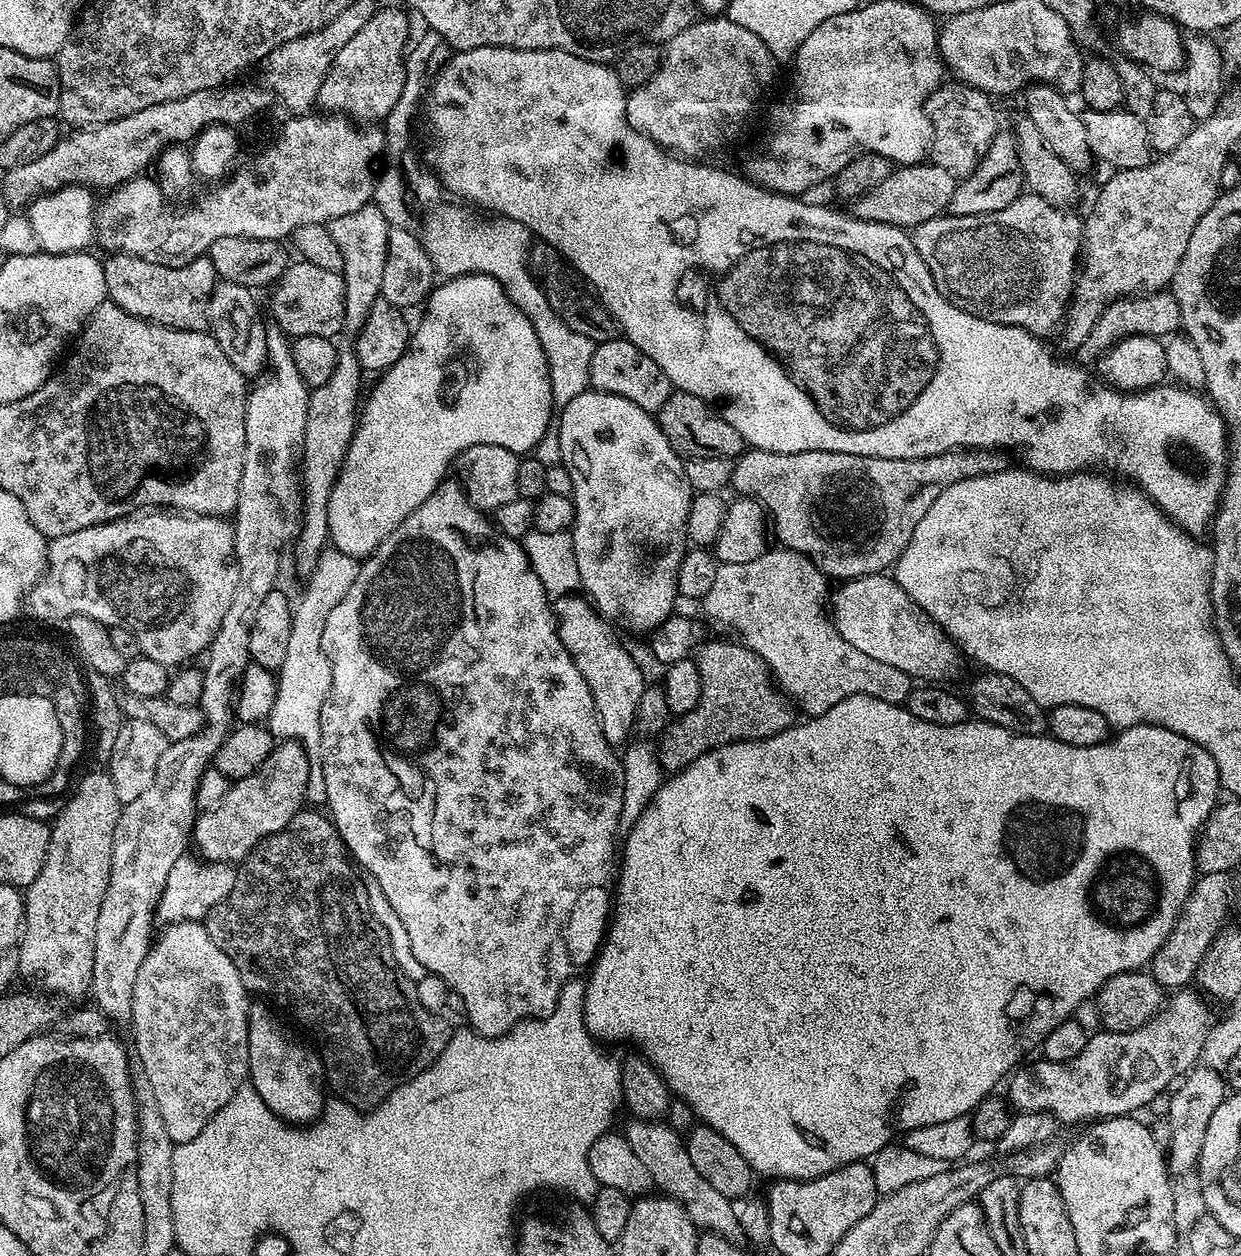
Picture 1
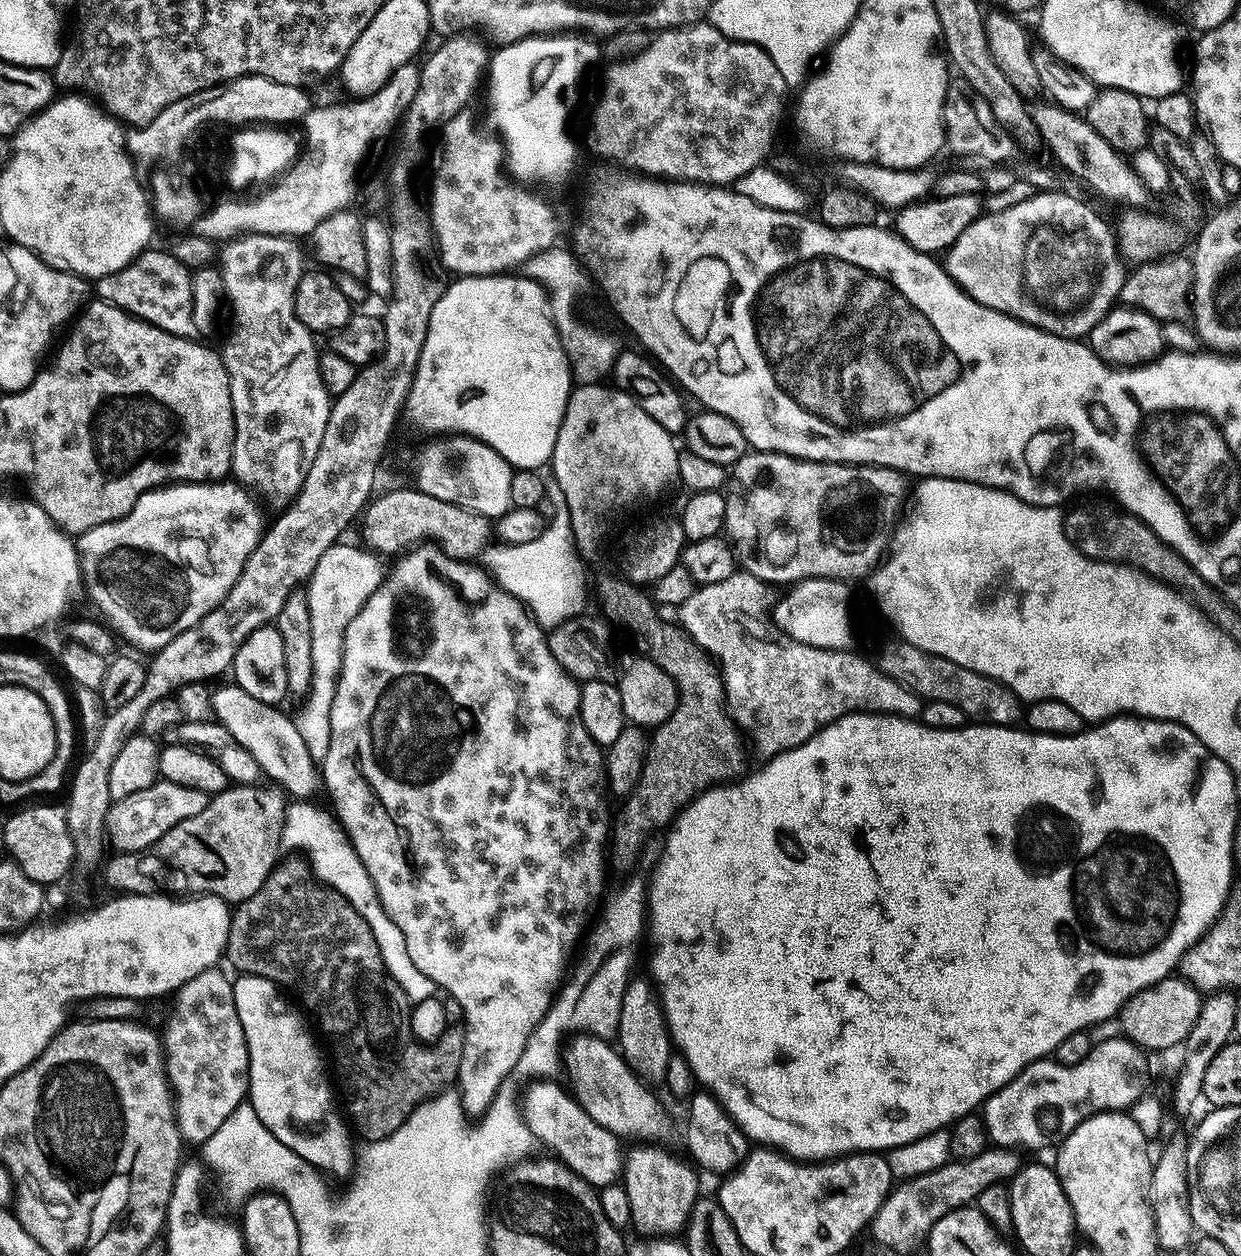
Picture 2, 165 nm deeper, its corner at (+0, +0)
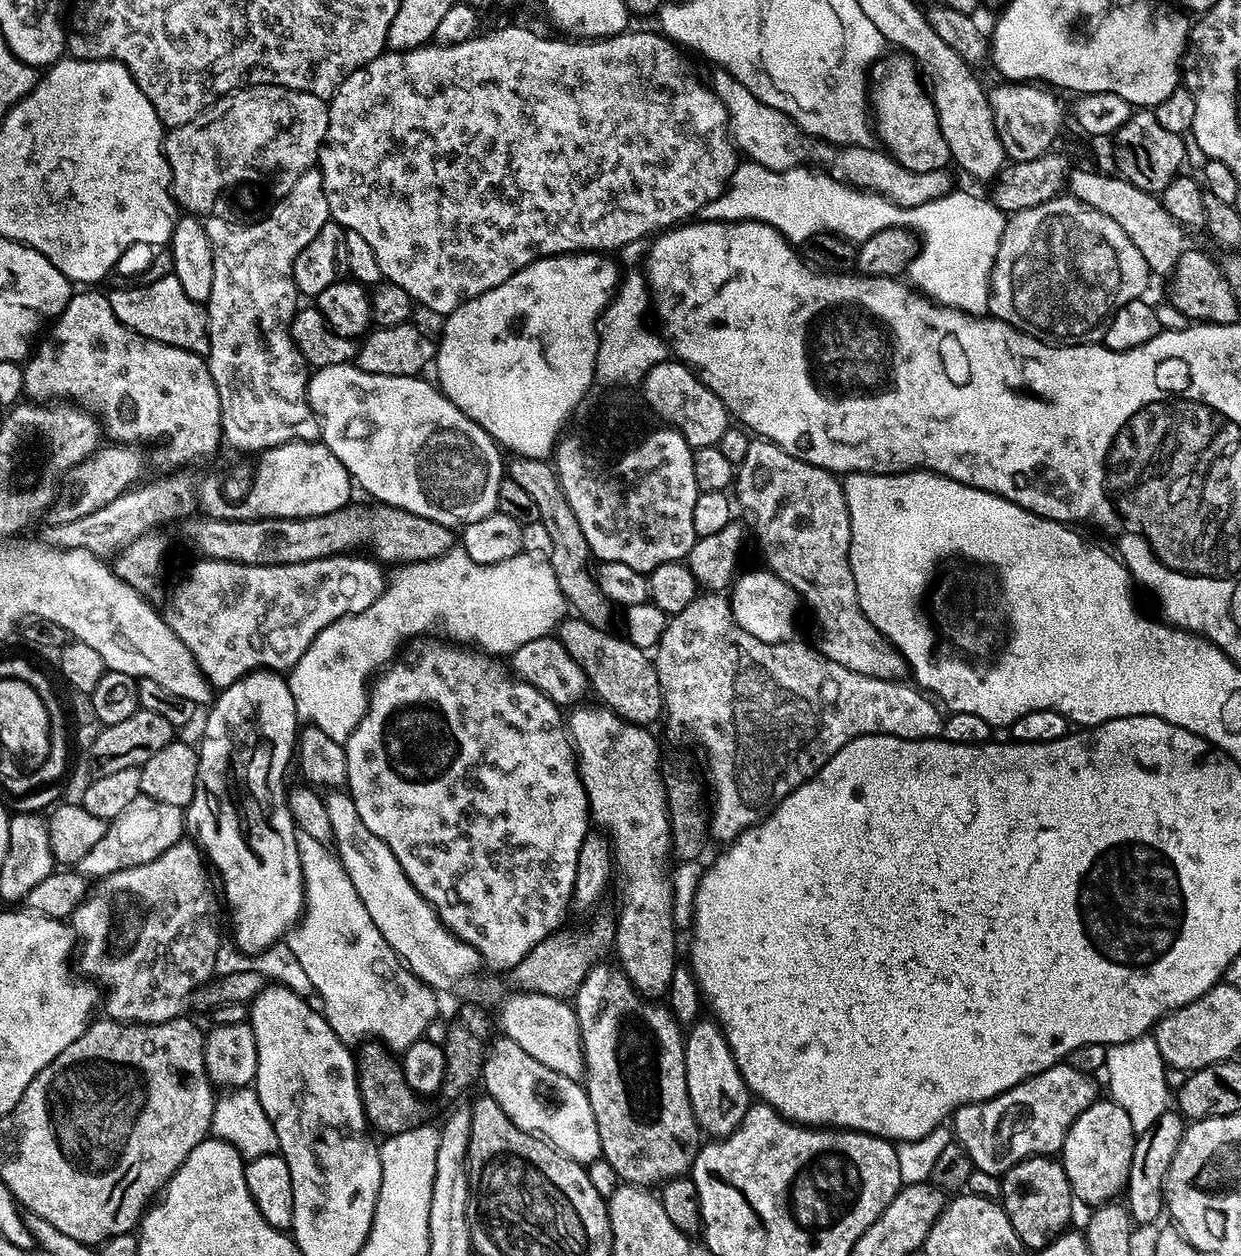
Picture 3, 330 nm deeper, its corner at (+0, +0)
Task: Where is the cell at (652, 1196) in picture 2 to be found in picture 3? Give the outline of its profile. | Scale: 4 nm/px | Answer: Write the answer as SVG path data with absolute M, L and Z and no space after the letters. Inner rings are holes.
M608 962L593 966L590 974L584 977L582 986L575 989L574 1007L584 1047L588 1097L594 1110L594 1122L598 1122L602 1159L614 1166L621 1181L628 1186L651 1189L652 1184L660 1186L665 1180L685 1175L702 1147L702 1133L686 1090L686 1036L675 1016L663 1003L641 996L628 981L623 968L611 968Z

